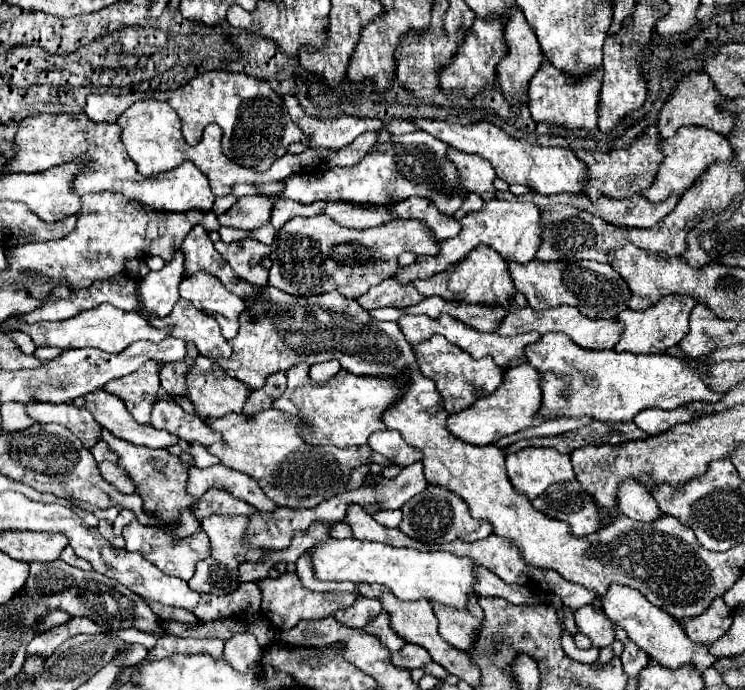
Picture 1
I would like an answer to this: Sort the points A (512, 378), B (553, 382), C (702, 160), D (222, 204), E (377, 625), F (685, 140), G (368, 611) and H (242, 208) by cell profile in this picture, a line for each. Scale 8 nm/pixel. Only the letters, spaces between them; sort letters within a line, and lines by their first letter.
A
B
C F
D
E
G
H

